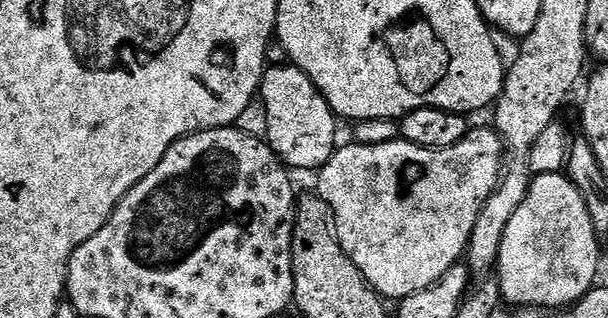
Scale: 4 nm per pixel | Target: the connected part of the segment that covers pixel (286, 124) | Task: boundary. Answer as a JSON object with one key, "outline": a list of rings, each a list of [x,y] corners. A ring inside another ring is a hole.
{"outline":[[[289,63],[269,66],[262,75],[259,89],[260,103],[264,105],[267,145],[287,168],[300,171],[320,171],[334,154],[338,118],[328,107],[307,75]]]}

